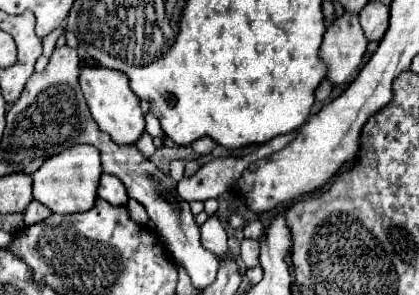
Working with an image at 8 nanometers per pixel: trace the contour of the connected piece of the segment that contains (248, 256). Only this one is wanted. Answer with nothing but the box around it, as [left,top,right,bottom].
[241,239,259,269]

